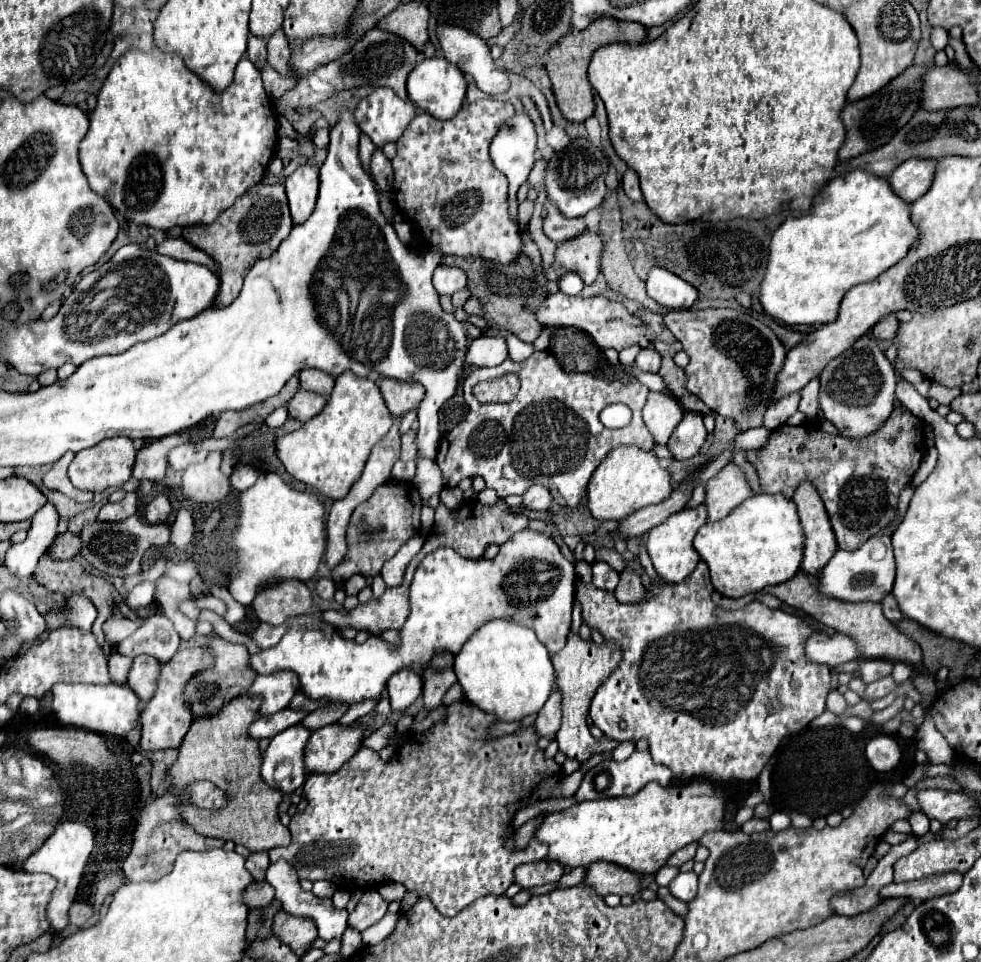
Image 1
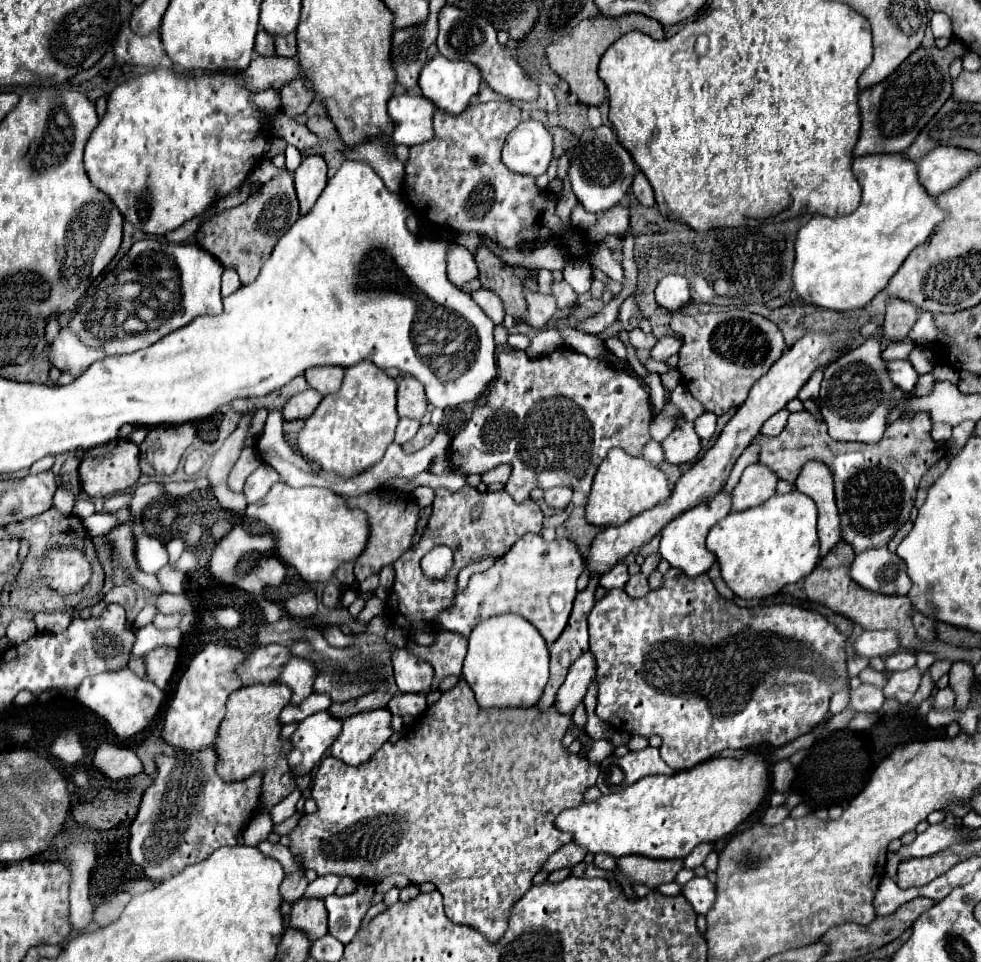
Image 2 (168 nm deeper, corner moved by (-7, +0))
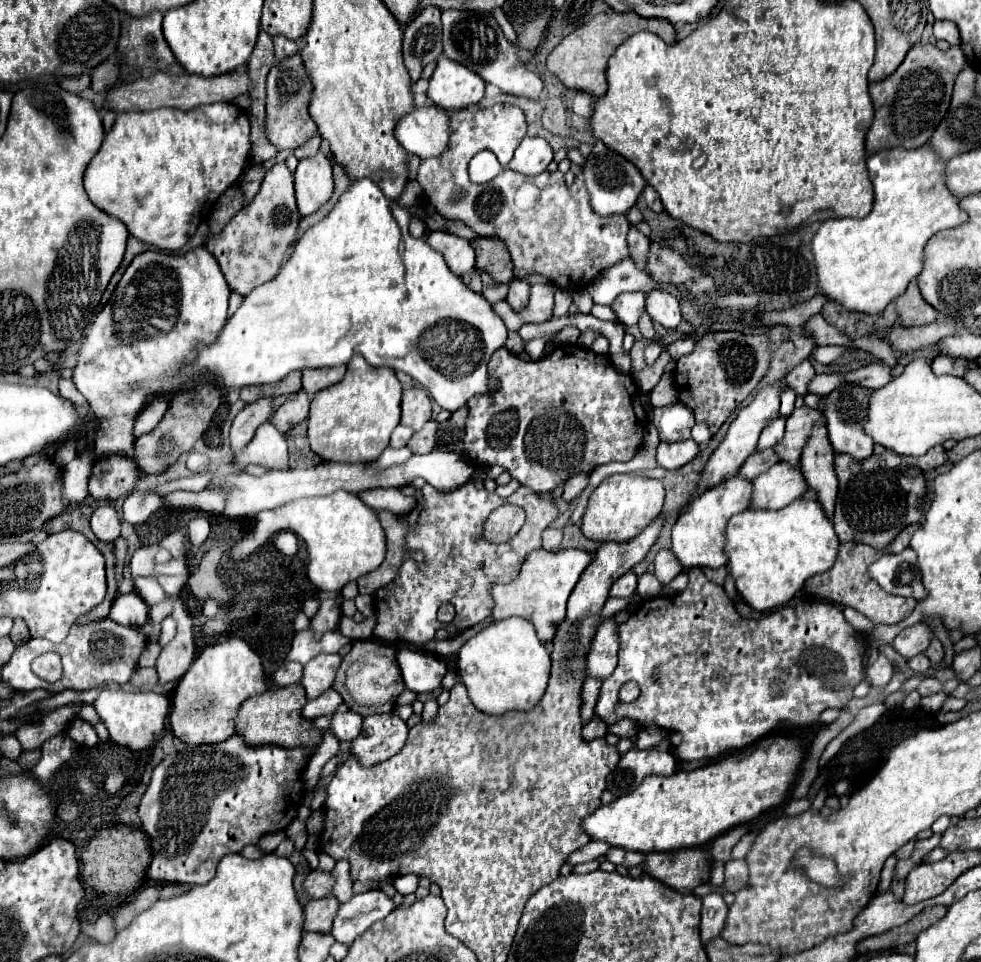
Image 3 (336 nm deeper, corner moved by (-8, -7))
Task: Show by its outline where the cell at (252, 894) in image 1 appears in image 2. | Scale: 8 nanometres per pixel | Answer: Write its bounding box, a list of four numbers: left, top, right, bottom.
[280,875,308,903]

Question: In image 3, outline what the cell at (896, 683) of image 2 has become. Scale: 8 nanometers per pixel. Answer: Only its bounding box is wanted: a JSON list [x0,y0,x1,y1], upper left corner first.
[917,678,943,696]

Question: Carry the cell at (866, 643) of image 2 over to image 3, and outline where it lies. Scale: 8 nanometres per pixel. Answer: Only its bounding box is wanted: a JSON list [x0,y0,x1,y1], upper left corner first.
[893,622,935,658]

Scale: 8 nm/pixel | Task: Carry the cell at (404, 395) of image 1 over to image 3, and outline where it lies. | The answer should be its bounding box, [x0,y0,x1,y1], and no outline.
[401,388,431,430]

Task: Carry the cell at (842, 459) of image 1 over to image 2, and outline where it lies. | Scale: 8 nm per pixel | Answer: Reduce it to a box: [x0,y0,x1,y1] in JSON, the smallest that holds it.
[754,411,944,553]

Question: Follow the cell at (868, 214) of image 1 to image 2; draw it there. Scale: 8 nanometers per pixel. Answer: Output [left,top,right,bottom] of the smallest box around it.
[792,155,946,311]

